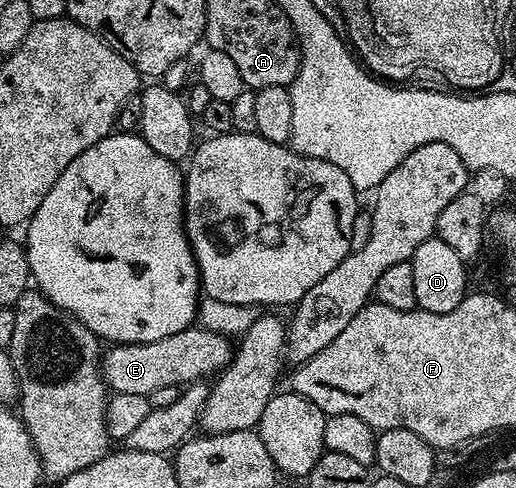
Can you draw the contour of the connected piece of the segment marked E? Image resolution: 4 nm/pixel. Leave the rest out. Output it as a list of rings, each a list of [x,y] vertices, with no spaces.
[[[190,326],[179,334],[142,344],[113,344],[101,357],[101,377],[110,393],[143,394],[149,397],[163,386],[181,388],[216,377],[232,360],[235,344],[230,337],[200,326]]]

